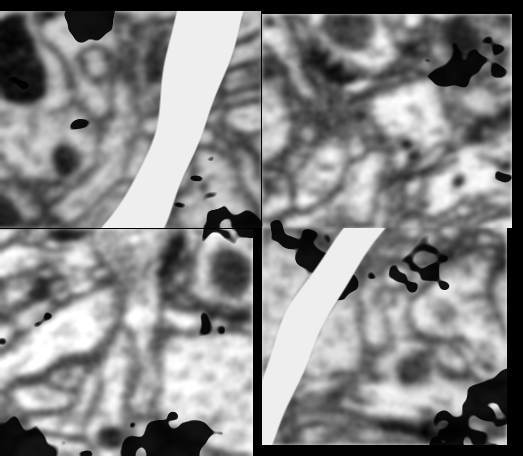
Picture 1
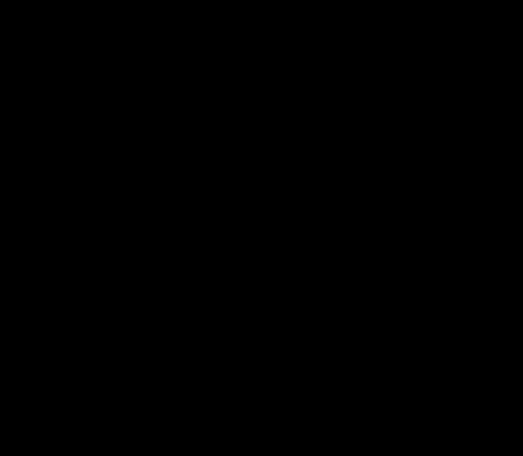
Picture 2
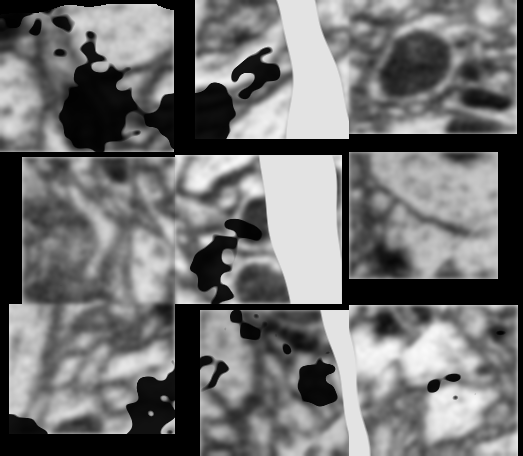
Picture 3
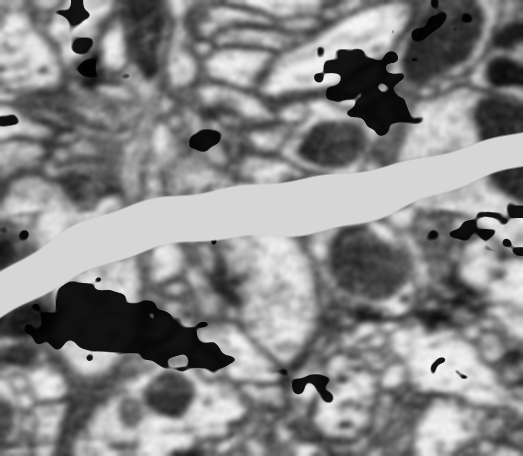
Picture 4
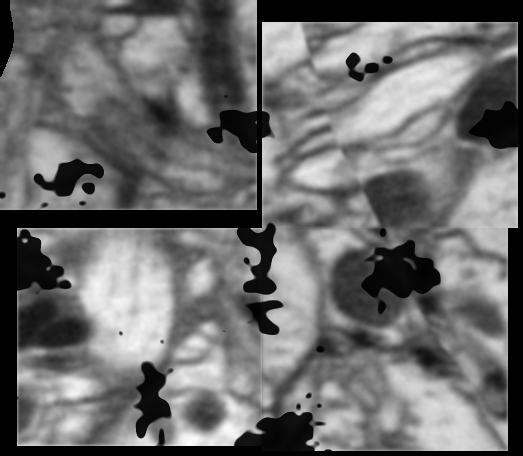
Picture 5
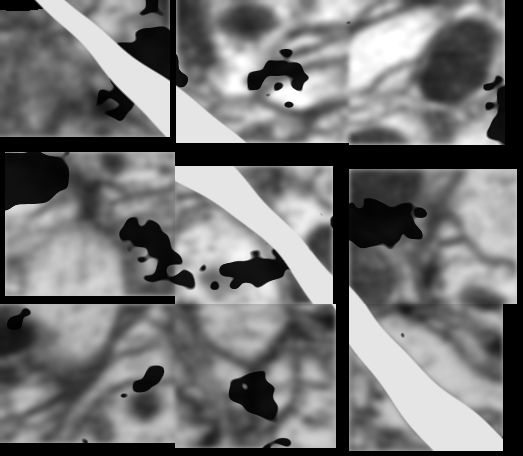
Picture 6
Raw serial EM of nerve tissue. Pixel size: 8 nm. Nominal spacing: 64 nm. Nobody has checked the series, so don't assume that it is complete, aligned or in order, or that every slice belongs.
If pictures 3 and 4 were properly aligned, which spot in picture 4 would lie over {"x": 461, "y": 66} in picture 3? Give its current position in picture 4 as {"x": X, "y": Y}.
{"x": 493, "y": 34}

